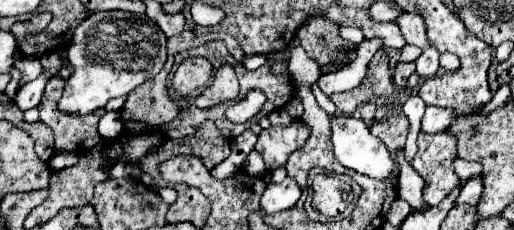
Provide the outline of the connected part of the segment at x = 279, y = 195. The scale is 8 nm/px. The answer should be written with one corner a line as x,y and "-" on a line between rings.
285,178
281,184
267,184
267,190
261,198
263,214
277,214
281,210
293,208
301,196
301,190
295,180

